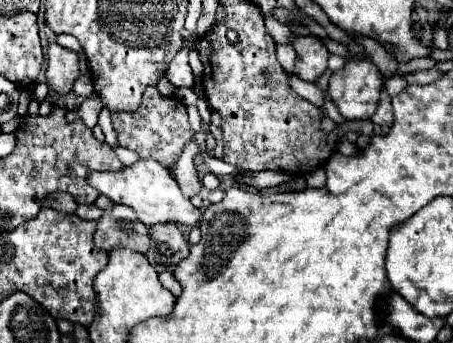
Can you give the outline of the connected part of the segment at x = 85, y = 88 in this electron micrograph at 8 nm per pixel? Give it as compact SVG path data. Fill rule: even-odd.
M80 75L80 77L76 79L76 83L74 83L74 93L76 93L76 95L82 95L82 97L90 97L90 95L94 93L94 89L92 89L92 79L86 77L86 75Z

